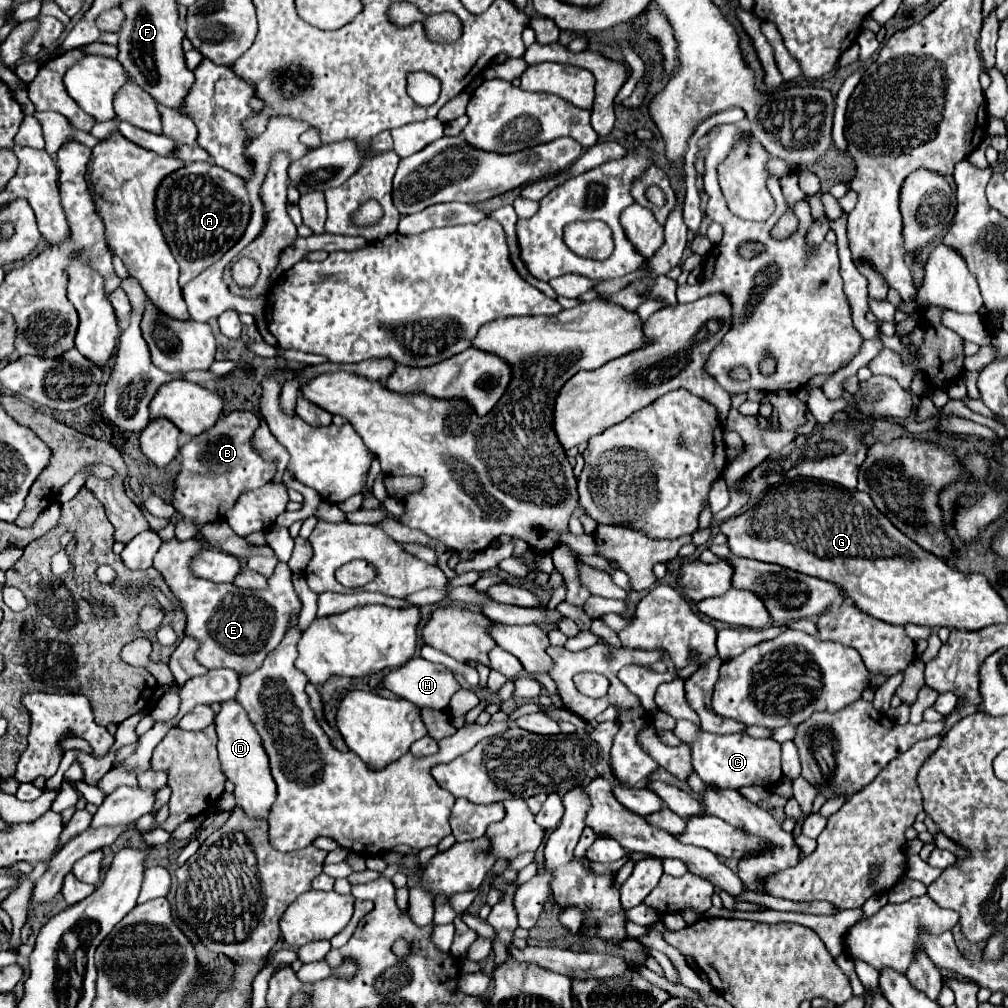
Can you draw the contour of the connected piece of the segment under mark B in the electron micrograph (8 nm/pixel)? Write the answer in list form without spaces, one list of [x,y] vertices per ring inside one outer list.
[[[234,410],[222,416],[210,430],[200,436],[194,436],[188,444],[180,448],[182,468],[176,478],[174,508],[182,518],[194,520],[198,524],[208,524],[224,518],[236,498],[248,490],[264,486],[272,480],[276,468],[274,464],[264,462],[252,448],[250,438],[260,424],[256,412]]]

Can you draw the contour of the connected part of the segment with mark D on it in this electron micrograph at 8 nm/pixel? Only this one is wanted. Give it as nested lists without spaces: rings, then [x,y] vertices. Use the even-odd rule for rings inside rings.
[[[228,700],[220,704],[220,712],[216,716],[216,732],[218,732],[218,754],[222,762],[222,770],[226,772],[226,778],[234,782],[234,794],[236,794],[236,804],[252,818],[252,816],[262,816],[268,818],[268,810],[276,800],[276,784],[270,774],[270,762],[268,754],[262,746],[262,738],[252,726],[246,710],[236,702]]]

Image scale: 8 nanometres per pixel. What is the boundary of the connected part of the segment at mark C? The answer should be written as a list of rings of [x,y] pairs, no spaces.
[[[676,720],[672,732],[682,740],[682,744],[690,746],[692,766],[706,784],[716,784],[720,788],[774,786],[782,778],[780,744],[772,738],[750,738],[744,734],[708,734],[690,720]]]

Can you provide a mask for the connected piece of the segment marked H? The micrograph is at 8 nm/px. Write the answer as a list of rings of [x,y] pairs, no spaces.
[[[414,656],[412,660],[408,660],[404,666],[392,670],[384,680],[382,684],[392,690],[394,694],[398,694],[400,698],[406,698],[410,702],[414,702],[418,708],[434,708],[434,710],[444,710],[448,708],[450,704],[450,698],[460,690],[460,684],[458,680],[454,678],[452,670],[448,670],[446,666],[440,666],[440,664],[434,664],[434,662],[428,662],[420,656]]]

